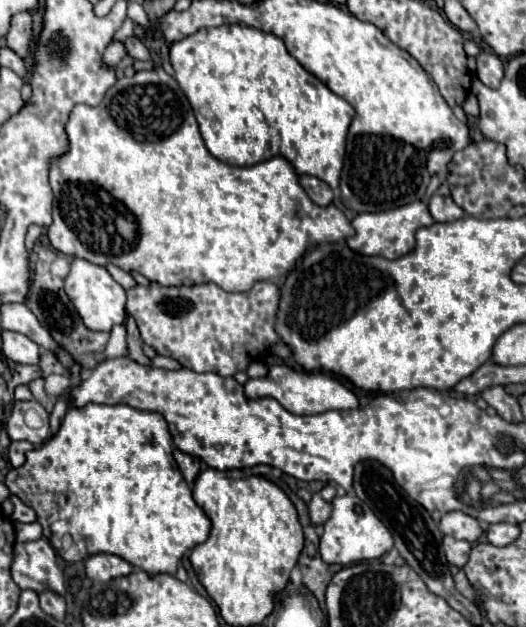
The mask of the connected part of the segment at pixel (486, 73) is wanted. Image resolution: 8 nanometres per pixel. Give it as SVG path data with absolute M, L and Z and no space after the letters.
M480 52L476 56L476 62L478 62L476 76L490 88L500 86L500 80L504 76L504 64L500 62L500 58L492 52Z

